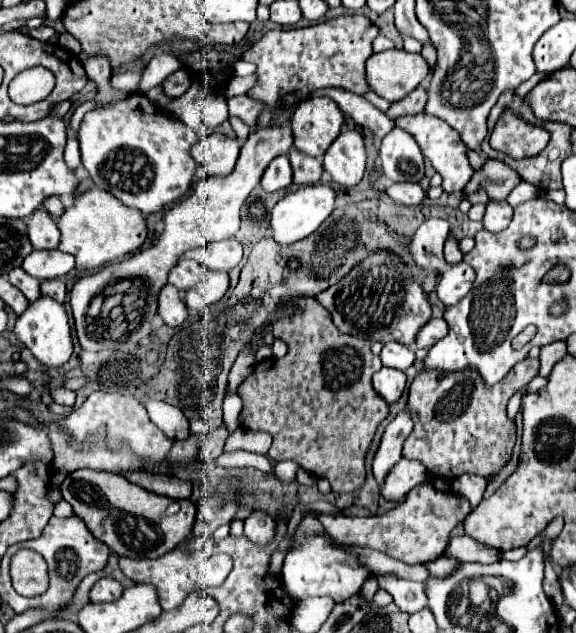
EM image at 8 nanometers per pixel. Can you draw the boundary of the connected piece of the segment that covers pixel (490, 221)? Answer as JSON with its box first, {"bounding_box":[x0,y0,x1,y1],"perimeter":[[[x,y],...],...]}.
{"bounding_box":[483,201,513,233],"perimeter":[[[489,201],[483,217],[483,227],[491,233],[499,233],[509,227],[511,217],[513,217],[513,209],[507,201]]]}

